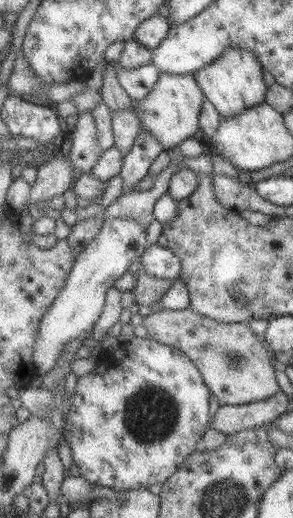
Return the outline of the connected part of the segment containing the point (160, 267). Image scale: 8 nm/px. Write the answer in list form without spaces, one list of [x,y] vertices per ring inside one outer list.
[[[151,244],[142,255],[142,265],[146,273],[160,279],[178,278],[181,272],[181,259],[167,246]]]

